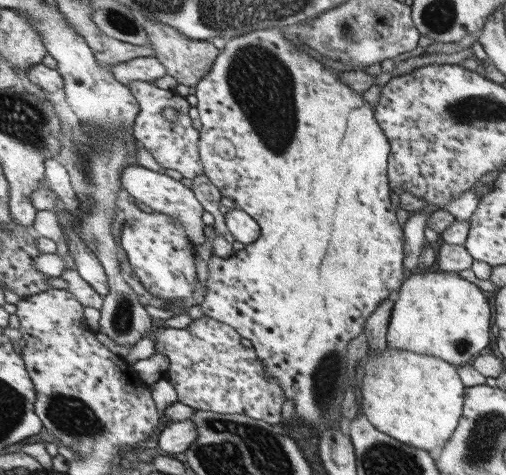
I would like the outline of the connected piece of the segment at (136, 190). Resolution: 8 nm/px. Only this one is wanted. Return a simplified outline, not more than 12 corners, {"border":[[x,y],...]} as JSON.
{"border":[[138,164],[121,170],[136,201],[179,220],[205,243],[205,211],[191,189]]}

